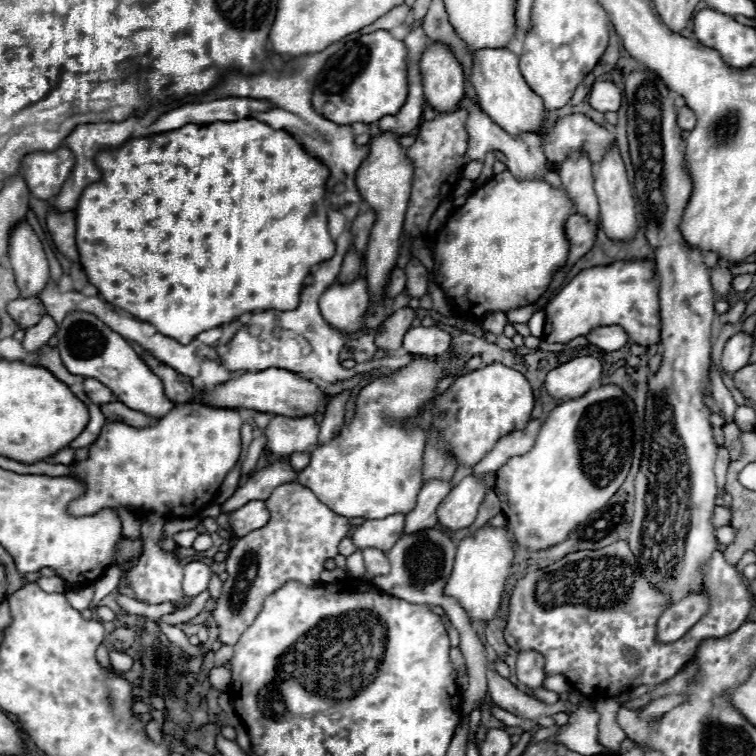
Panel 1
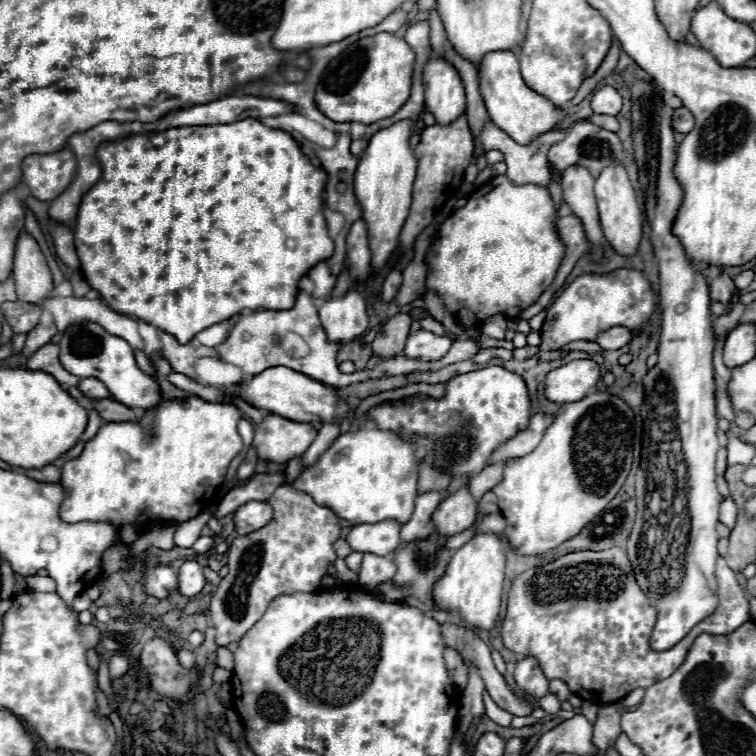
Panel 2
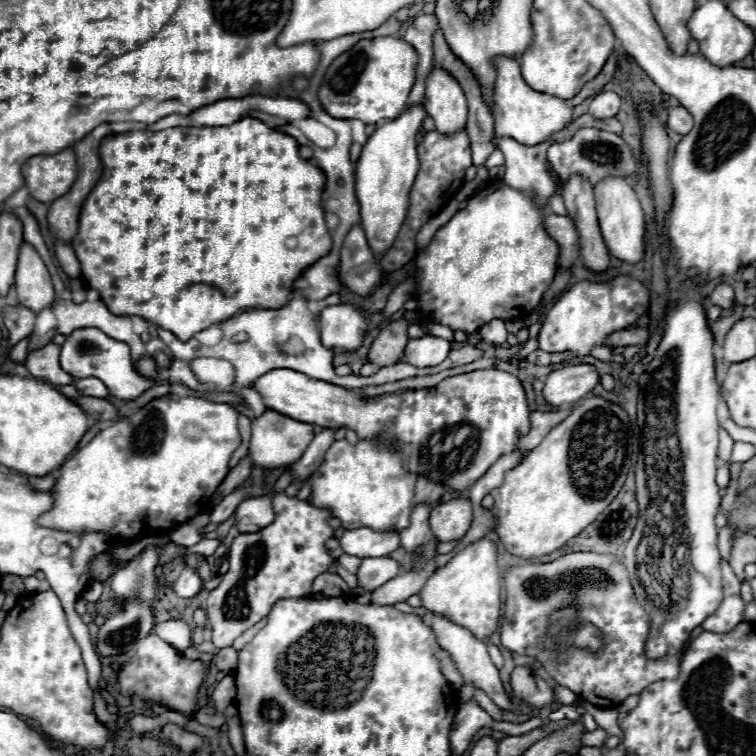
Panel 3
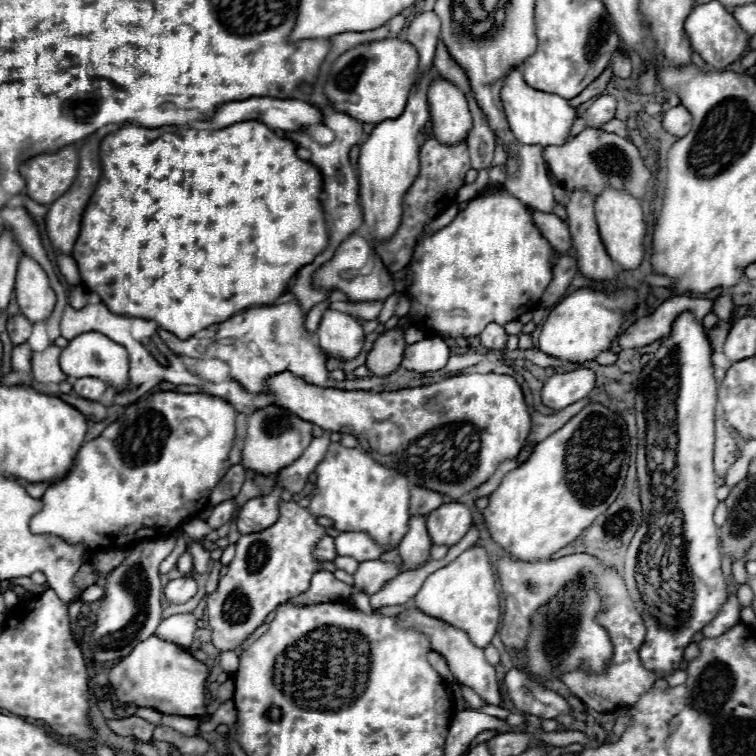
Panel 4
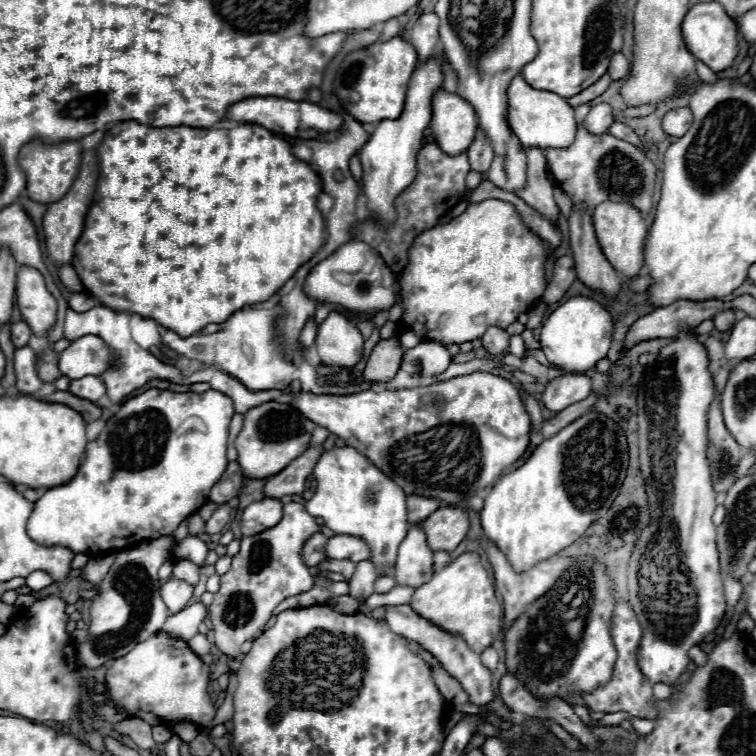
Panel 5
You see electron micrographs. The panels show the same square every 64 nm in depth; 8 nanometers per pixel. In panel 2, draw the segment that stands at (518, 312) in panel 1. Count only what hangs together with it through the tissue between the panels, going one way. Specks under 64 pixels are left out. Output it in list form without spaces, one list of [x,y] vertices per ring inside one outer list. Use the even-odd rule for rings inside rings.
[[[562,216],[556,220],[556,230],[558,230],[558,236],[560,240],[566,244],[566,256],[558,268],[558,274],[554,278],[554,282],[550,284],[550,288],[538,298],[538,302],[530,308],[524,308],[516,318],[518,320],[530,320],[532,316],[536,316],[540,310],[544,310],[554,294],[564,286],[568,274],[572,272],[574,264],[578,262],[580,256],[584,256],[588,252],[588,238],[586,238],[586,232],[584,232],[584,226],[582,226],[582,220],[578,216]]]

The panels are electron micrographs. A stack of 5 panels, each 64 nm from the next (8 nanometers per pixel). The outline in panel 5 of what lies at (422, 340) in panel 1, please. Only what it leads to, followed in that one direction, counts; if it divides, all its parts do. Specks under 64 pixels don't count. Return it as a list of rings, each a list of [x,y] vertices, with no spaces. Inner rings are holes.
[[[420,342],[418,346],[404,352],[402,358],[402,370],[410,374],[424,374],[424,376],[436,376],[448,368],[452,362],[452,356],[448,354],[448,348],[440,342]]]

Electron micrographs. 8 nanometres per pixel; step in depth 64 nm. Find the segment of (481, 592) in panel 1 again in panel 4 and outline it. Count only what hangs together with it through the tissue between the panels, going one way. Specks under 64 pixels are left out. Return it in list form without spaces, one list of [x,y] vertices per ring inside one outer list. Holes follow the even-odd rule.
[[[474,546],[462,552],[448,566],[430,574],[420,592],[414,596],[414,606],[424,614],[434,614],[434,618],[442,618],[444,622],[450,622],[450,626],[466,630],[476,646],[486,648],[500,624],[500,598],[496,582],[498,574],[494,572],[486,548]]]

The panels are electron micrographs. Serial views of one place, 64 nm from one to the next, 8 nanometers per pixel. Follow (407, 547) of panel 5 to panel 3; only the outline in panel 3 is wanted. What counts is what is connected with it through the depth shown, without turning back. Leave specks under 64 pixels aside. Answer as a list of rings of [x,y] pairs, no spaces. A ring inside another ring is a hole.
[[[416,504],[414,510],[412,510],[412,518],[410,518],[410,526],[404,528],[400,532],[400,542],[402,542],[402,548],[406,552],[412,552],[418,550],[420,546],[428,544],[434,536],[432,536],[432,530],[430,530],[430,512],[432,512],[432,504]]]

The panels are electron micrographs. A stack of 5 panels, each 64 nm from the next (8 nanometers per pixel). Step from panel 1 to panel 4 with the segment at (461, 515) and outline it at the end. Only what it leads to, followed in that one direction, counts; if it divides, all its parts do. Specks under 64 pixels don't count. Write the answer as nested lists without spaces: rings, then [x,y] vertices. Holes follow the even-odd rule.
[[[450,502],[432,510],[426,516],[426,526],[430,530],[432,544],[454,546],[472,526],[472,512],[466,504]]]

